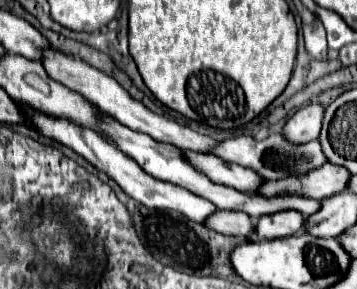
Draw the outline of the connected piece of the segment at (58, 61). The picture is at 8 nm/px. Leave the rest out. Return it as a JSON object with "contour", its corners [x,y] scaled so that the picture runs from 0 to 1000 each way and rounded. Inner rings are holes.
{"contour":[[[120,166],[115,173],[115,208],[120,208],[120,235],[126,249],[160,277],[165,291],[199,304],[204,318],[221,318],[232,325],[244,346],[255,346],[261,360],[277,367],[277,381],[289,381],[294,394],[317,401],[322,415],[333,415],[339,429],[350,429],[356,443],[378,450],[378,457],[401,457],[401,464],[417,464],[423,478],[445,484],[445,491],[462,491],[462,498],[485,498],[496,512],[513,512],[513,519],[535,519],[535,526],[563,526],[563,533],[585,533],[602,498],[613,498],[602,478],[591,471],[574,471],[574,464],[557,464],[524,436],[507,436],[496,429],[490,415],[468,415],[423,381],[412,381],[395,353],[373,346],[311,263],[294,263],[289,249],[277,249],[272,235],[238,221],[232,208],[216,208],[216,201],[199,201],[199,194],[182,194],[160,173],[143,173],[143,166]]]}

